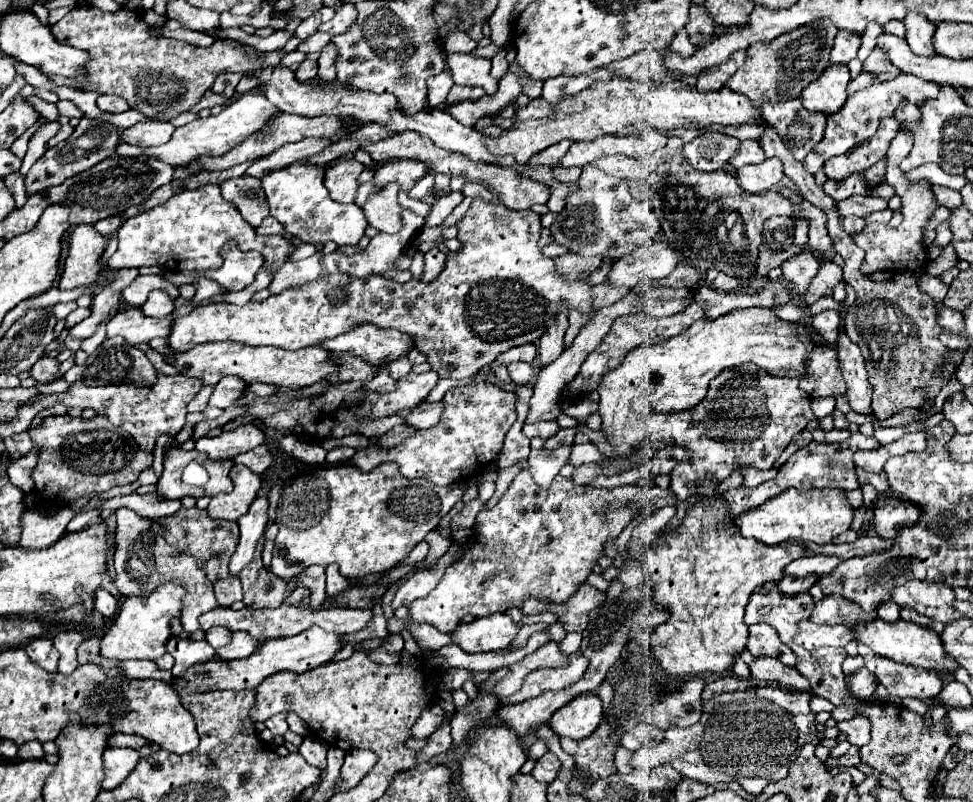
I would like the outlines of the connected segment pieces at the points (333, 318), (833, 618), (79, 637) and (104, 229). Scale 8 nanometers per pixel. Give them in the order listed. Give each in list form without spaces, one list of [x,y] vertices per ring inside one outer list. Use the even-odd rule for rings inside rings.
[[[473,200],[467,214],[457,222],[459,234],[457,240],[461,242],[459,252],[449,252],[445,260],[443,272],[431,280],[423,282],[419,278],[411,278],[405,284],[397,284],[393,280],[385,280],[383,276],[367,276],[367,278],[349,278],[345,274],[329,274],[321,276],[309,286],[301,288],[289,288],[281,294],[269,296],[265,302],[247,302],[245,306],[235,306],[227,302],[215,302],[195,308],[191,314],[177,318],[173,324],[173,330],[167,338],[167,344],[171,344],[173,350],[185,352],[191,350],[197,344],[203,342],[241,342],[247,346],[277,346],[283,350],[301,350],[307,346],[317,346],[323,340],[335,338],[339,334],[345,334],[353,330],[359,324],[375,324],[379,328],[395,328],[399,332],[405,332],[413,338],[417,338],[419,352],[427,356],[427,362],[431,364],[431,370],[439,374],[439,378],[455,378],[463,380],[473,376],[479,368],[489,366],[501,352],[537,342],[545,328],[553,324],[553,318],[557,310],[561,308],[561,302],[565,298],[565,306],[577,308],[581,312],[591,310],[591,286],[587,284],[587,278],[567,282],[565,278],[559,278],[555,274],[555,264],[551,258],[545,258],[537,246],[539,242],[539,214],[531,210],[509,210],[503,204],[485,204],[481,200]],[[335,288],[343,290],[343,300],[329,298],[329,292]]]
[[[825,596],[813,608],[811,620],[815,624],[845,624],[853,630],[853,622],[865,622],[865,618],[875,618],[877,612],[863,612],[855,602],[841,596]]]
[[[63,630],[53,636],[53,646],[59,650],[59,672],[71,674],[77,668],[77,646],[85,640],[85,634],[77,630]]]
[[[113,216],[113,218],[105,218],[105,220],[97,222],[93,228],[95,228],[99,234],[103,234],[103,236],[111,236],[113,232],[119,230],[121,224],[123,224],[123,216]]]

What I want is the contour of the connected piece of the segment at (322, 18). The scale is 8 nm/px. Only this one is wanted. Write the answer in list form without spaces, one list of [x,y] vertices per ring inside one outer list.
[[[323,6],[321,10],[317,10],[313,16],[309,16],[307,20],[303,20],[303,22],[297,26],[295,36],[297,36],[301,42],[305,42],[305,40],[307,40],[311,34],[315,34],[315,32],[319,30],[319,26],[321,26],[323,22],[331,20],[333,16],[335,16],[335,10],[333,10],[333,8]]]

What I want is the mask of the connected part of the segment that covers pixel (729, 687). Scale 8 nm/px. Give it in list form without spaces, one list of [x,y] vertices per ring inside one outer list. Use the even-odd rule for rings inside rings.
[[[725,676],[725,678],[709,684],[709,686],[703,690],[703,700],[705,700],[705,698],[713,698],[713,694],[747,690],[747,688],[753,688],[753,686],[755,686],[753,680],[743,680],[743,678],[735,678],[735,676]]]

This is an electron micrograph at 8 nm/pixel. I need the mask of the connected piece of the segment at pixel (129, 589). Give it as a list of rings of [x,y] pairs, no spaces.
[[[129,508],[117,510],[117,552],[115,552],[115,586],[123,596],[147,596],[157,586],[179,580],[185,588],[185,596],[181,600],[181,624],[185,632],[195,632],[199,628],[199,616],[211,608],[217,608],[217,600],[213,596],[213,586],[205,578],[205,572],[197,566],[193,556],[175,554],[173,546],[169,546],[161,534],[157,522],[149,518],[141,518]]]

